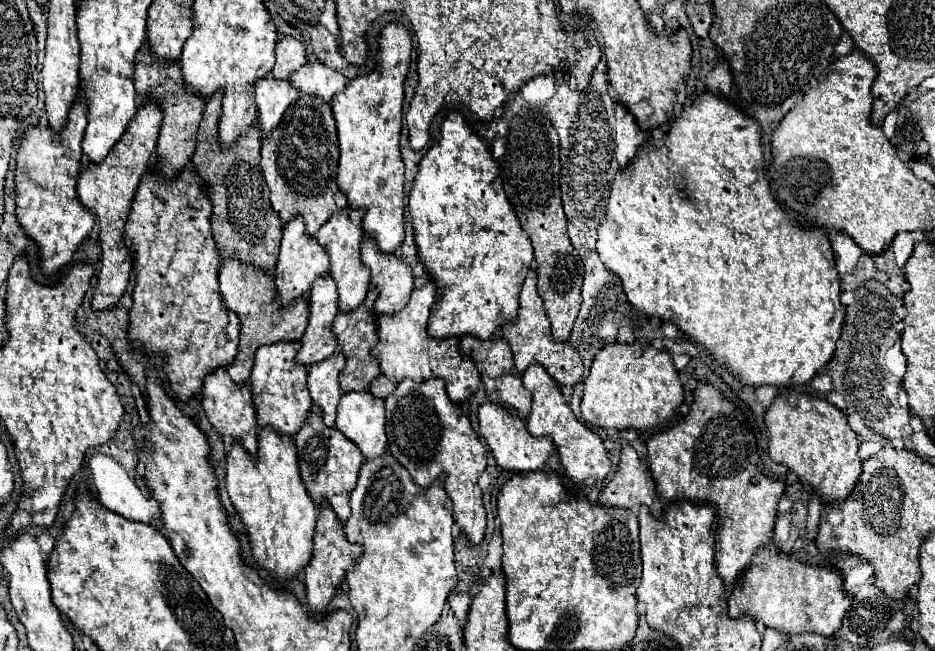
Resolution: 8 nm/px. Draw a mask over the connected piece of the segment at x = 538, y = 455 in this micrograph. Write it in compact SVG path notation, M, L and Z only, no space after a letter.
M484 401L478 409L478 419L480 419L480 433L486 439L498 467L506 471L538 471L544 467L550 453L554 451L554 443L550 441L550 437L530 437L526 421L520 419L514 411L506 409L504 405Z

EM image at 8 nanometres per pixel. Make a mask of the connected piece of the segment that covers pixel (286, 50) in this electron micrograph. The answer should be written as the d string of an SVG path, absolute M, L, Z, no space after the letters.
M282 37L276 47L276 65L272 69L274 77L290 79L290 75L306 63L306 43L294 37Z

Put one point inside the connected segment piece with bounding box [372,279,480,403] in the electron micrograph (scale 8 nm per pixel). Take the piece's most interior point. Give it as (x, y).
(405, 349)

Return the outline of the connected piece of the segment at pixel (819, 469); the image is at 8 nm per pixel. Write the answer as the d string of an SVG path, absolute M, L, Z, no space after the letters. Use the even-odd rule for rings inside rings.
M778 393L774 403L766 409L764 423L770 433L768 451L774 463L788 465L798 479L820 493L824 501L836 503L850 495L862 473L862 461L858 457L860 441L838 407L812 393Z

